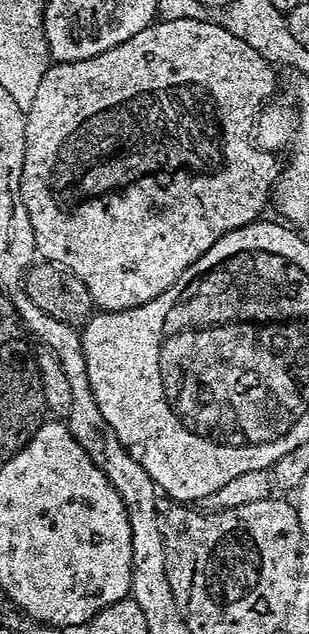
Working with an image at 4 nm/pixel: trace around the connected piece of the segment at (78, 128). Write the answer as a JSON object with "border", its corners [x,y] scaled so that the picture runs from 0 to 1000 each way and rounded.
{"border":[[[521,30],[515,35],[482,38],[472,47],[434,54],[434,60],[408,60],[408,66],[395,66],[382,73],[369,73],[356,79],[317,85],[304,91],[243,95],[239,98],[181,98],[149,110],[136,129],[123,129],[123,148],[110,148],[110,155],[84,170],[84,256],[71,262],[71,274],[65,276],[65,311],[78,320],[84,338],[97,344],[97,356],[110,356],[120,399],[152,415],[191,416],[194,421],[210,423],[227,432],[249,435],[278,451],[278,457],[291,457],[314,487],[343,492],[392,492],[411,486],[430,486],[450,479],[485,476],[498,470],[511,470],[511,464],[534,461],[579,438],[589,426],[602,426],[638,407],[654,401],[667,401],[667,394],[680,394],[680,388],[693,388],[693,382],[706,382],[706,375],[718,375],[718,369],[816,352],[819,347],[832,345],[851,336],[841,333],[851,331],[854,320],[864,315],[871,320],[874,304],[883,301],[900,282],[900,259],[893,265],[896,248],[883,241],[858,240],[851,233],[822,226],[816,200],[828,194],[835,174],[883,156],[880,144],[893,139],[893,114],[867,101],[877,101],[871,90],[848,87],[845,82],[822,79],[809,73],[796,73],[796,66],[783,66],[783,60],[744,54],[744,47],[731,47],[706,35],[689,35],[683,30],[667,33],[550,33]]]}

